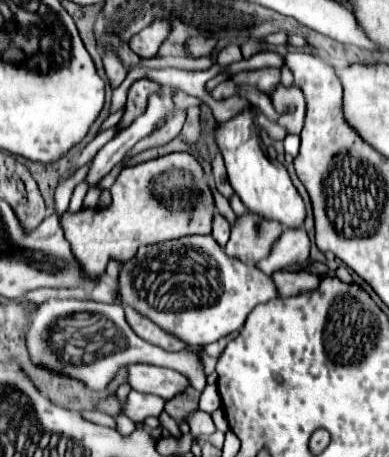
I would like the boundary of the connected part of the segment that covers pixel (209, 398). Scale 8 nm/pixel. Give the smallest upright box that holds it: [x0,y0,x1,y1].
[198,383,220,413]

